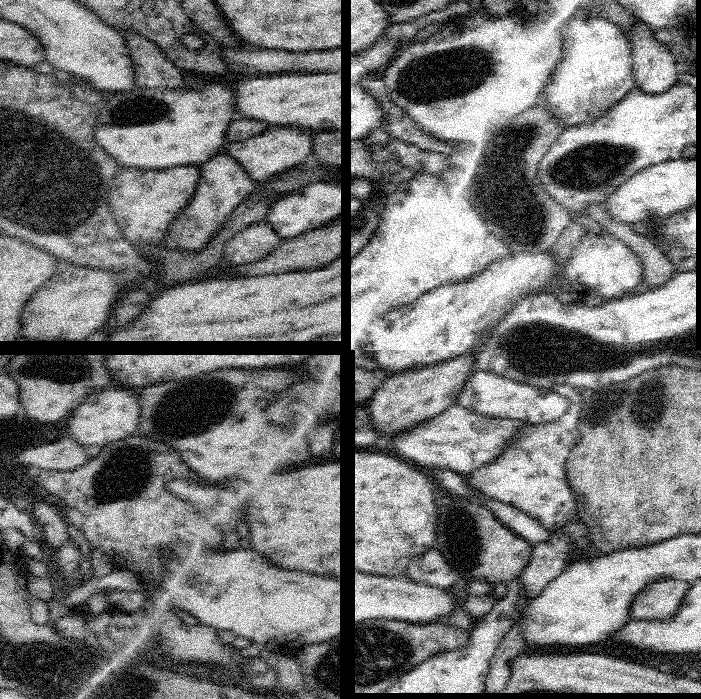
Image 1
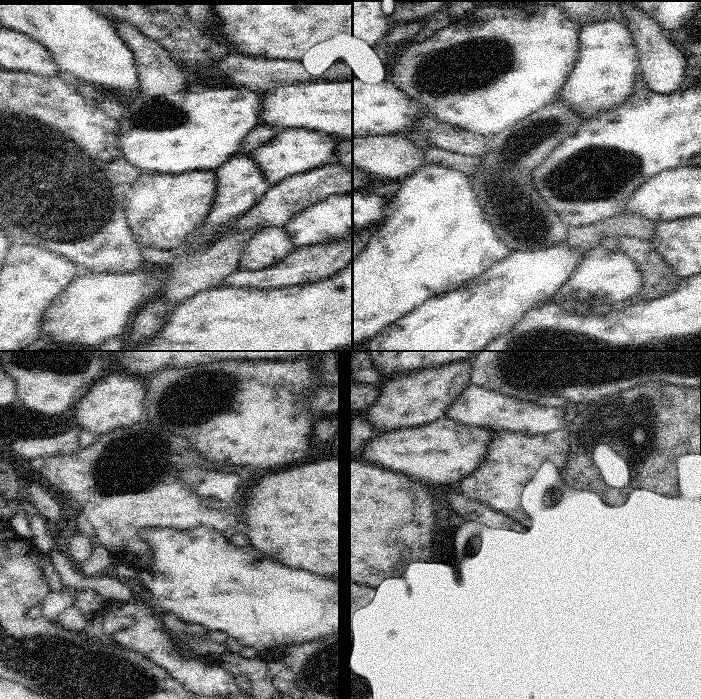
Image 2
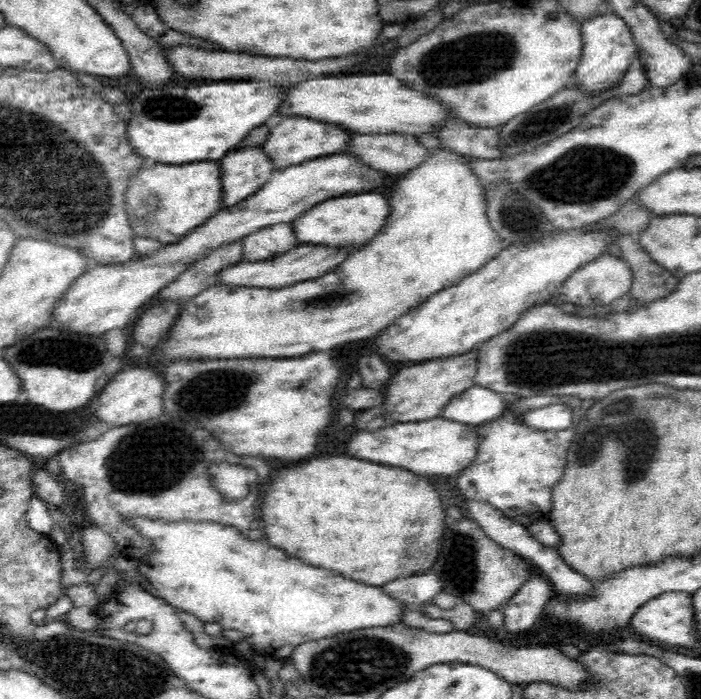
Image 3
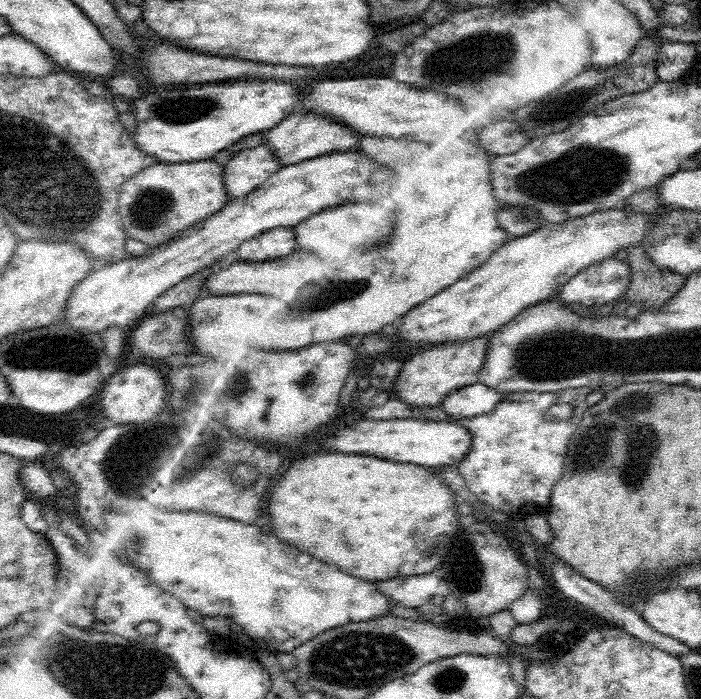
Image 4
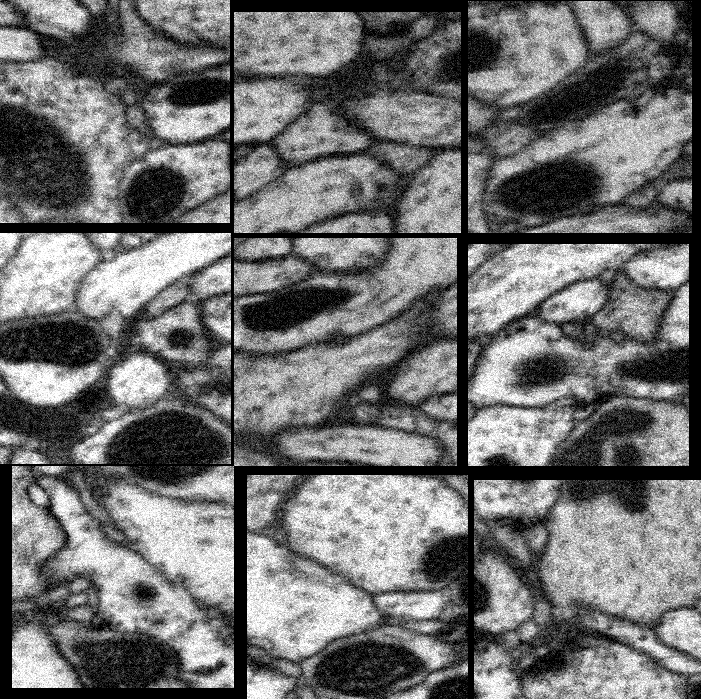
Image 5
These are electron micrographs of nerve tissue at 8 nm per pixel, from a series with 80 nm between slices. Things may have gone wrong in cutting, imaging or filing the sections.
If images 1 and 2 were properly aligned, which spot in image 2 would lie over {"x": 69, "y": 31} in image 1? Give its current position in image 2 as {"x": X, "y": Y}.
{"x": 82, "y": 40}

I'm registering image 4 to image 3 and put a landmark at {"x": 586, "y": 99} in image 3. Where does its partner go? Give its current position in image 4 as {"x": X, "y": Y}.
{"x": 589, "y": 95}

